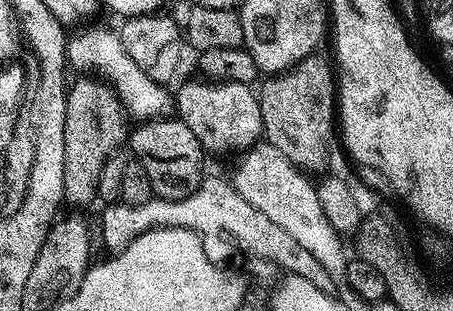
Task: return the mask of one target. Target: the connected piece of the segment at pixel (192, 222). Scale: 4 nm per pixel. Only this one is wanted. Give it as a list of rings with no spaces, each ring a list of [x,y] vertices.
[[[201,178],[198,189],[194,189],[190,197],[181,199],[153,197],[150,201],[146,201],[146,205],[134,205],[133,207],[119,201],[107,204],[103,208],[105,211],[100,215],[99,242],[101,239],[105,249],[108,250],[107,254],[114,256],[125,251],[142,233],[159,227],[185,227],[197,233],[225,231],[242,250],[256,256],[254,258],[257,260],[274,261],[274,265],[281,272],[306,277],[310,285],[322,289],[322,293],[327,295],[337,294],[338,288],[334,285],[330,273],[326,273],[326,269],[318,265],[318,260],[307,249],[302,249],[302,245],[298,245],[298,241],[294,241],[294,237],[286,233],[286,229],[281,229],[279,225],[274,225],[274,221],[270,221],[270,217],[258,213],[258,209],[254,209],[250,201],[242,198],[227,178],[208,178]]]

